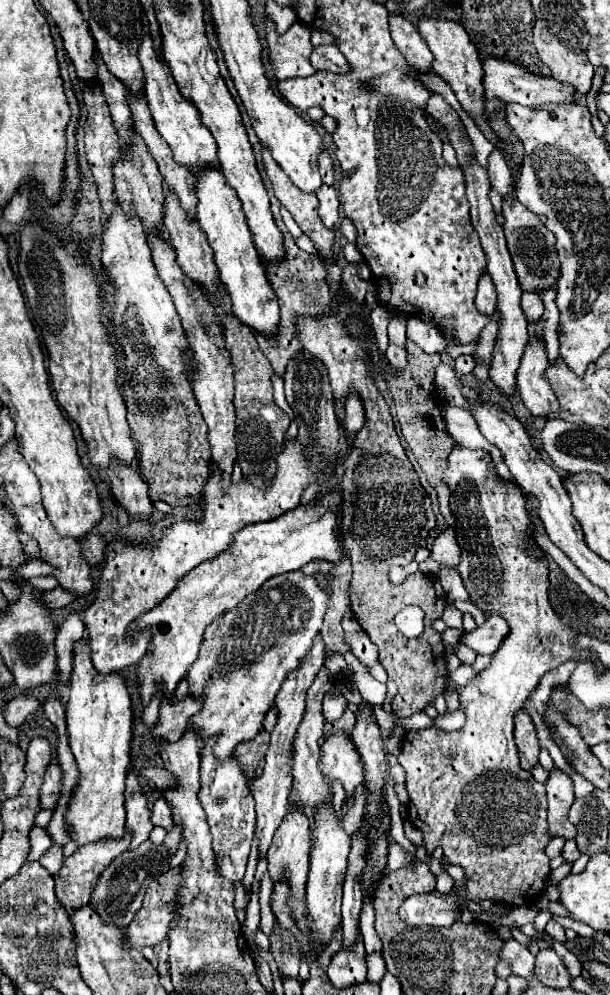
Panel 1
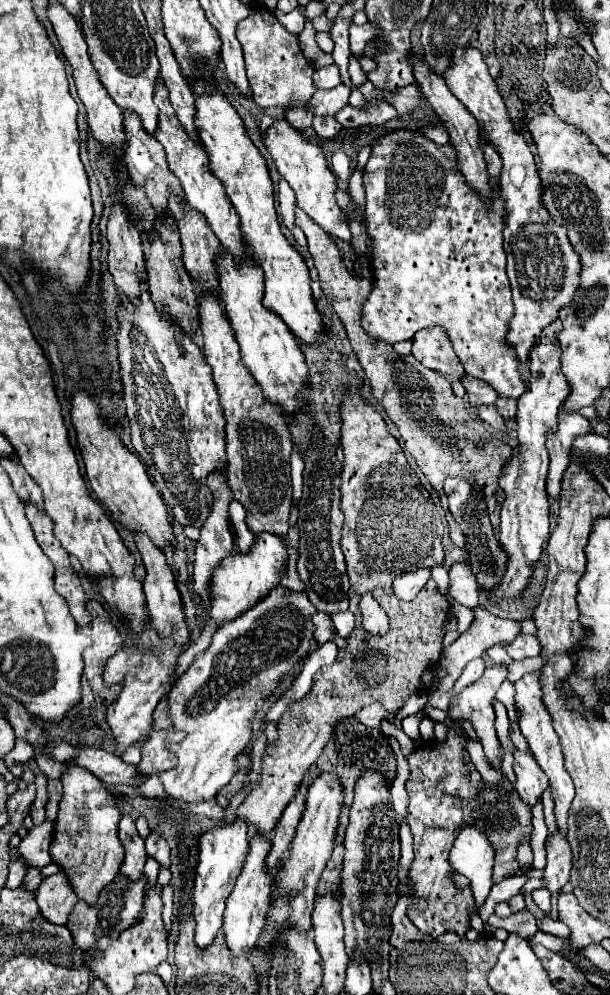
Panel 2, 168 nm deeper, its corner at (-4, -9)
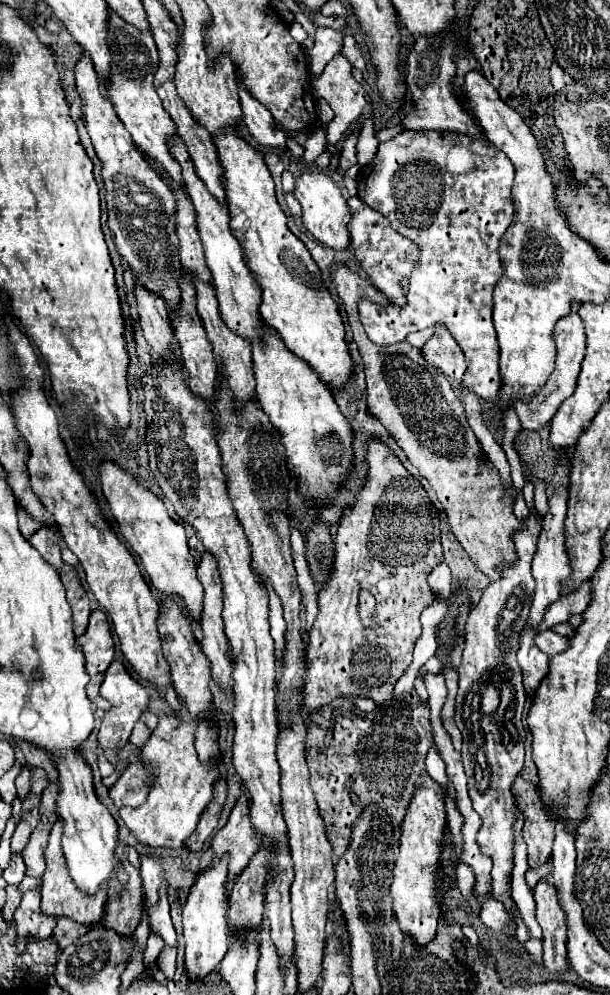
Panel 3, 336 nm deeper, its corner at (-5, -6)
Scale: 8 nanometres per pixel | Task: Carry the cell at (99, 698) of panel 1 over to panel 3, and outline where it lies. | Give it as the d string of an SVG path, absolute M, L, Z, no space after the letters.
M56 821L52 831L50 831L50 841L48 847L44 851L46 857L46 871L42 877L42 911L46 915L66 915L70 919L74 919L76 923L96 923L102 919L102 911L104 911L104 903L106 903L106 891L108 885L104 885L104 889L100 889L100 893L94 893L92 897L84 897L84 893L80 893L80 889L76 889L76 883L72 881L72 877L68 877L68 865L64 863L64 851L62 851L62 831L64 831L64 821Z

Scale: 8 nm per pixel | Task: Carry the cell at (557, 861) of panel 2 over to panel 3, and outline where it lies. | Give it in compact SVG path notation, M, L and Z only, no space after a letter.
M538 881L534 887L536 899L536 919L544 929L544 965L552 973L568 969L566 957L566 917L560 909L556 887L548 881Z

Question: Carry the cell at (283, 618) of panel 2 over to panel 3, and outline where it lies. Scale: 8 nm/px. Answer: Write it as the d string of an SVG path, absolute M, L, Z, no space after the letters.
M180 701L178 715L170 713L162 717L148 743L142 747L142 761L156 767L154 787L146 803L142 803L138 809L120 809L120 817L124 819L128 829L134 831L138 843L146 843L150 847L180 849L190 833L196 829L200 813L212 801L212 789L218 779L218 765L200 763L194 749L194 731L196 723L192 723L192 715L188 713L188 709L184 709L184 701Z

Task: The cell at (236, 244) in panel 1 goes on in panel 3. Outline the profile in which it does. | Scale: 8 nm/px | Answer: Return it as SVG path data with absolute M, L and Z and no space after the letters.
M270 329L264 333L264 345L252 345L252 363L256 377L256 397L280 431L286 447L288 467L300 479L300 493L310 497L330 495L346 477L352 461L352 429L342 417L330 389L320 381L318 373L284 349L284 341Z

